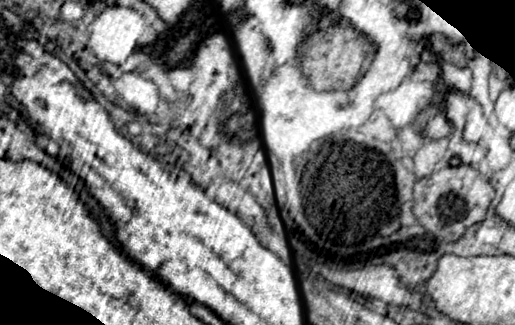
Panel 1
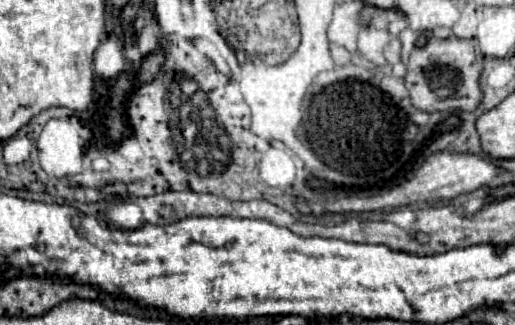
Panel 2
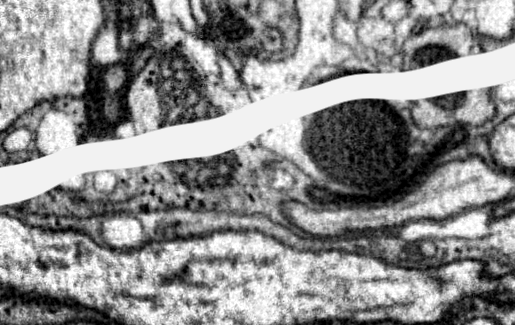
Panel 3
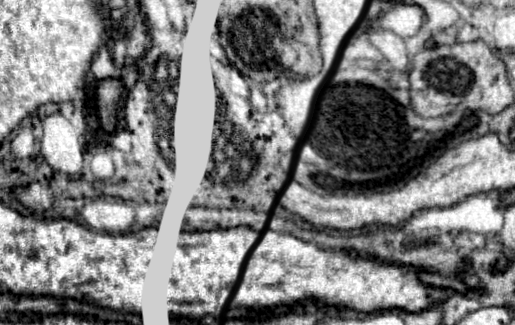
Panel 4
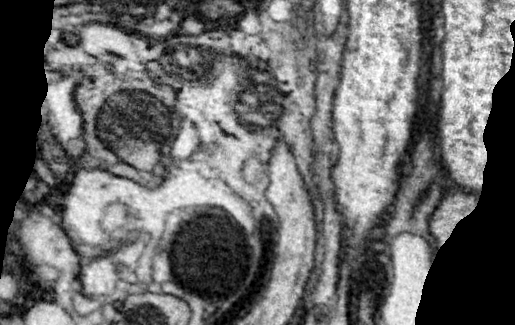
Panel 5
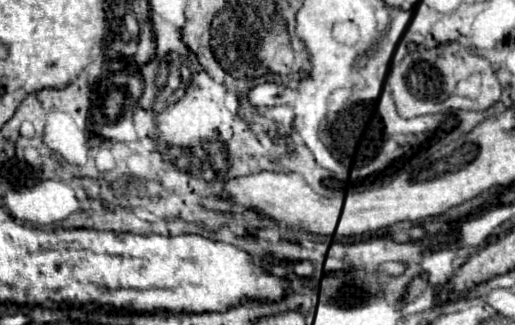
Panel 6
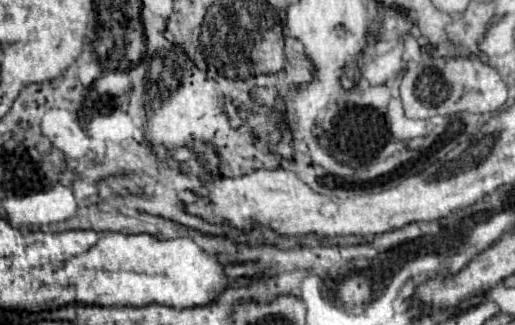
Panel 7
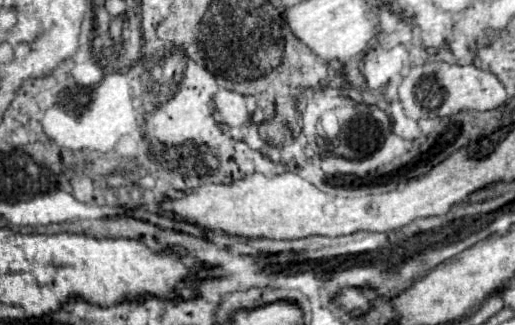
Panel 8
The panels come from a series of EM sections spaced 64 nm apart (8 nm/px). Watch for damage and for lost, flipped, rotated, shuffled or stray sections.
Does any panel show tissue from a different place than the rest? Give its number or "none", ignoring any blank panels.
none

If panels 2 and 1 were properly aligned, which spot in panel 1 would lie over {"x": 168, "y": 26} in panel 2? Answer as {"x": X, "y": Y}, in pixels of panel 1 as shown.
{"x": 248, "y": 4}

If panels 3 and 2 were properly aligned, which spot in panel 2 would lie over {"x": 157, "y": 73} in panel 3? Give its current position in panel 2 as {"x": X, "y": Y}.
{"x": 160, "y": 86}

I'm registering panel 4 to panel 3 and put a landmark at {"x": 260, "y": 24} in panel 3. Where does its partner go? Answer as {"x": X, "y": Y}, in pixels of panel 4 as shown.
{"x": 282, "y": 36}

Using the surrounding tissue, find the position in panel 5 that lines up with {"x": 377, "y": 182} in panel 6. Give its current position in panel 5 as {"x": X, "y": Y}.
{"x": 258, "y": 291}

